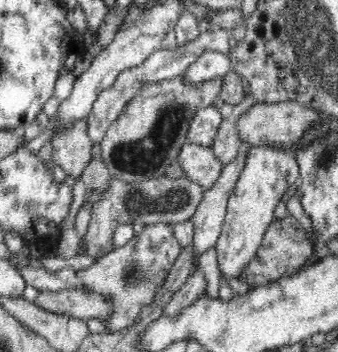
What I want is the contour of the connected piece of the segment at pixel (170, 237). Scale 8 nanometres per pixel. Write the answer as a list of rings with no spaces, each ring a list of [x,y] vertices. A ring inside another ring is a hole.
[[[148,224],[144,230],[135,233],[126,244],[98,257],[89,269],[83,271],[68,268],[49,273],[41,265],[17,264],[17,267],[24,275],[26,284],[37,288],[39,292],[83,290],[83,292],[99,293],[103,298],[111,298],[113,313],[106,317],[104,322],[107,332],[113,334],[135,324],[145,308],[157,301],[158,291],[168,279],[168,274],[181,250],[179,241],[173,234],[172,224]]]

